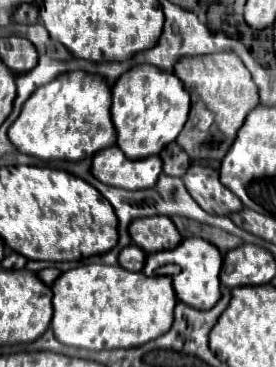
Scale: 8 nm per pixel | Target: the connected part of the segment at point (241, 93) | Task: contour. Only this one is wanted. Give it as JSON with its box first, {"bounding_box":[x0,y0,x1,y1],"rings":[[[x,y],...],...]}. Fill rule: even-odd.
{"bounding_box":[174,53,258,163],"rings":[[[216,53],[204,57],[182,57],[174,65],[174,75],[182,81],[190,95],[190,113],[176,143],[188,153],[192,161],[216,163],[228,153],[242,127],[246,115],[258,105],[258,87],[248,69],[234,53]]]}

